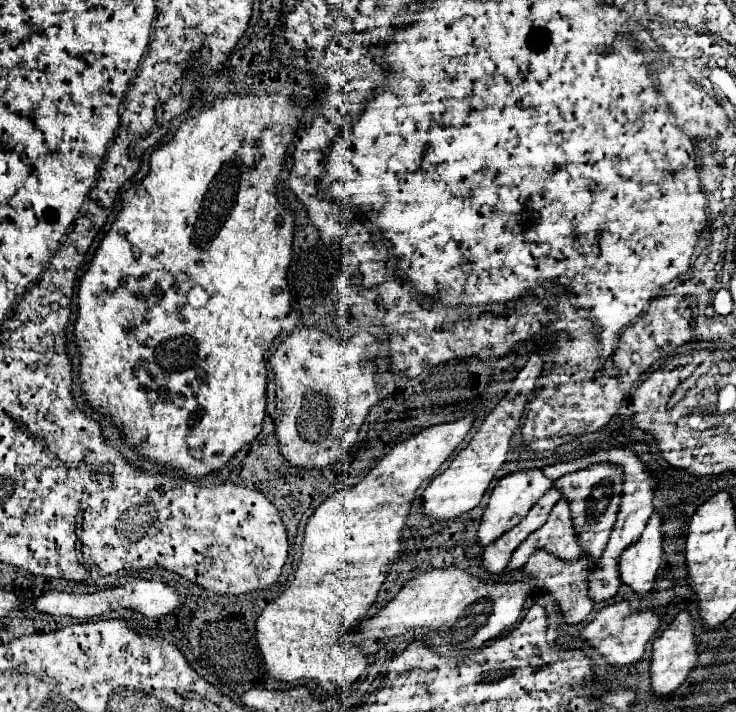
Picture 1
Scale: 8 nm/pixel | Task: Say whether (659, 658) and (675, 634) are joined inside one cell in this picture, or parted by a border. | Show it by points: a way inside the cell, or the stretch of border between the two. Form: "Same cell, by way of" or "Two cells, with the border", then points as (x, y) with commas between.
Same cell, by way of (668, 645)

